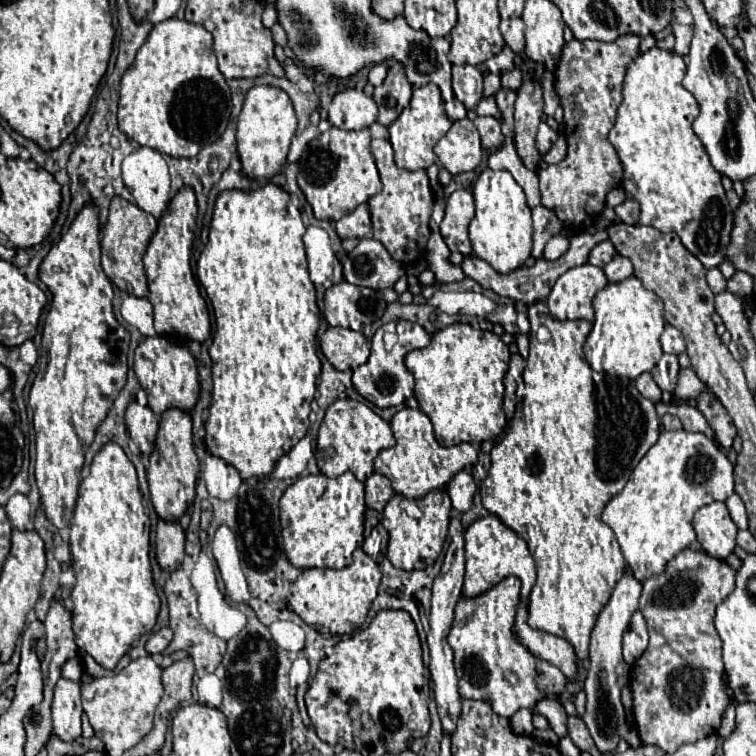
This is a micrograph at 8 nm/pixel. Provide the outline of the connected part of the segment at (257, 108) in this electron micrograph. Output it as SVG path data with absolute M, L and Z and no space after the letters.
M254 85L248 89L236 131L242 171L256 179L270 179L272 175L280 173L282 161L286 161L290 139L296 133L296 125L298 119L292 101L282 89L272 85Z

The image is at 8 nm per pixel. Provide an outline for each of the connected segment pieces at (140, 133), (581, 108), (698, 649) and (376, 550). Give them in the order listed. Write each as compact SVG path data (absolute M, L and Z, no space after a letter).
M166 19L156 23L140 47L134 65L124 73L120 83L118 125L122 133L140 145L158 149L170 157L194 157L202 147L214 143L226 129L232 111L230 89L224 75L218 69L216 55L212 51L212 33L202 25L194 25L184 19Z
M626 33L616 41L578 41L564 43L560 59L556 63L554 89L564 107L564 137L568 143L566 157L538 171L542 205L552 209L562 225L572 233L586 231L606 207L606 193L616 189L624 179L622 163L616 149L608 141L610 125L614 125L614 113L622 103L622 77L626 65L638 55L640 37Z
M684 549L666 563L660 575L644 581L640 611L646 619L650 643L630 671L630 689L634 697L634 719L642 743L658 745L664 753L674 753L684 743L694 743L720 727L728 697L722 689L722 639L714 627L714 609L734 591L734 569L726 561L718 561L704 551Z
M379 523L373 528L371 534L365 538L362 549L369 556L385 554L387 551L388 539L388 531Z

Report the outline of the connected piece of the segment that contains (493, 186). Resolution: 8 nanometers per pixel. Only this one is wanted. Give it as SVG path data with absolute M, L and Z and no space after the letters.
M484 169L472 185L472 195L476 203L476 217L470 223L470 243L474 255L484 259L498 273L510 273L522 267L530 257L532 237L530 207L526 205L522 187L508 171Z

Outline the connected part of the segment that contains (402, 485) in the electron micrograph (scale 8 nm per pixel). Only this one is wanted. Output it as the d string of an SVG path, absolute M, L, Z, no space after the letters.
M404 407L392 417L390 427L394 431L396 445L378 453L374 459L374 471L388 477L394 491L406 499L420 499L434 489L444 489L458 471L470 471L476 463L478 453L470 443L460 443L456 447L438 445L432 433L432 423L420 409Z

